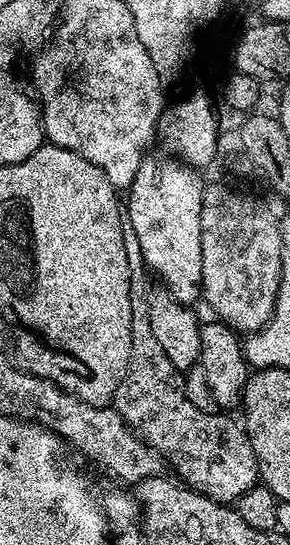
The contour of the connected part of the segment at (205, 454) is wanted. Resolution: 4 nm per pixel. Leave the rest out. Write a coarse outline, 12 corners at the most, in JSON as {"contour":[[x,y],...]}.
{"contour":[[133,219],[131,354],[113,407],[188,489],[238,502],[259,481],[244,426],[201,411],[149,324]]}

